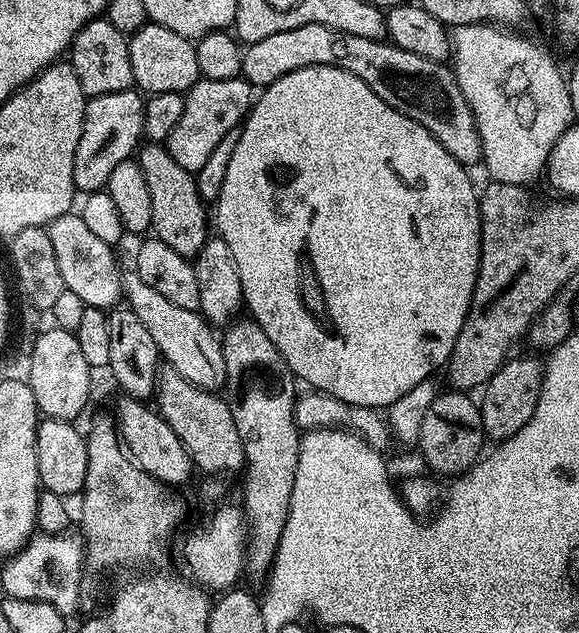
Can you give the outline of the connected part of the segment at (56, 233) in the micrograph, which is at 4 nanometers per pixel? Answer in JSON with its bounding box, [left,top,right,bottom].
[47,213,123,309]

